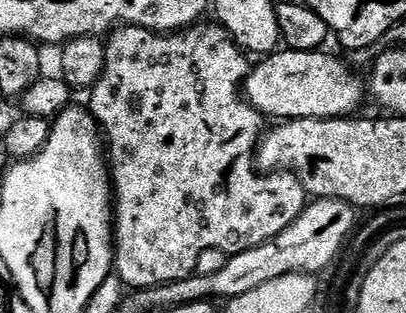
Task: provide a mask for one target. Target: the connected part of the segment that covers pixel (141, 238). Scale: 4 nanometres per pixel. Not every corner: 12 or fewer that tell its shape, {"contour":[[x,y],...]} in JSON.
{"contour":[[119,26],[89,109],[135,292],[285,232],[252,63],[222,26]]}

